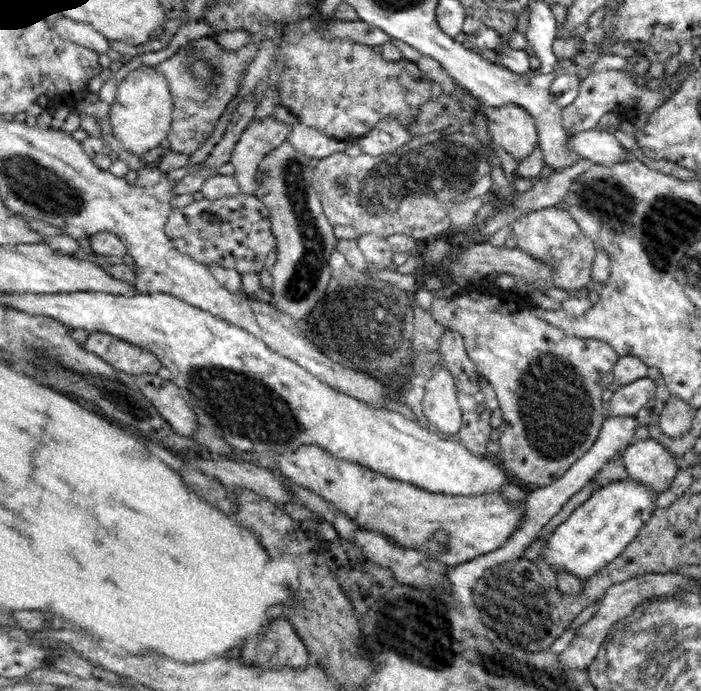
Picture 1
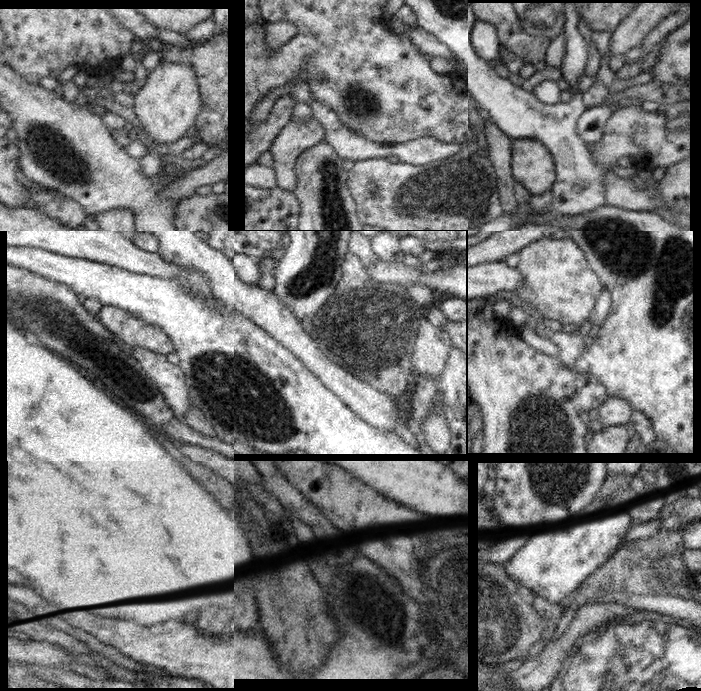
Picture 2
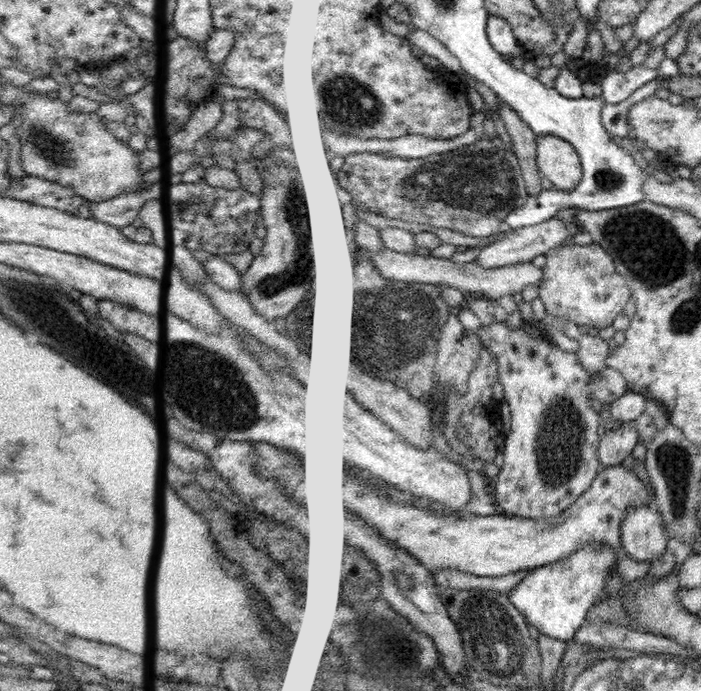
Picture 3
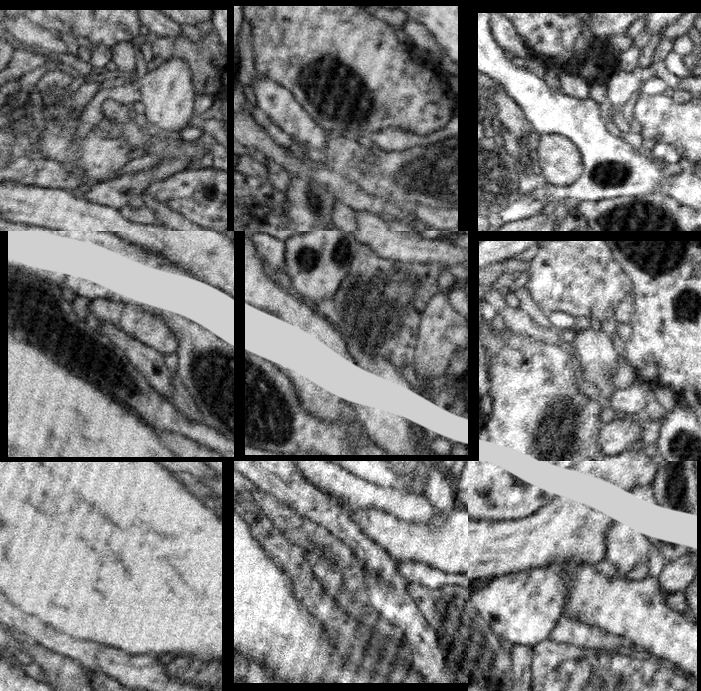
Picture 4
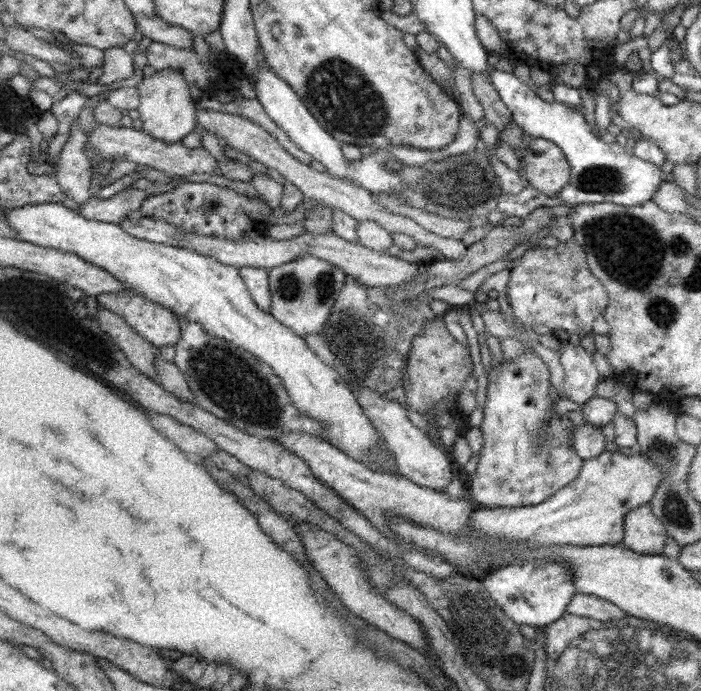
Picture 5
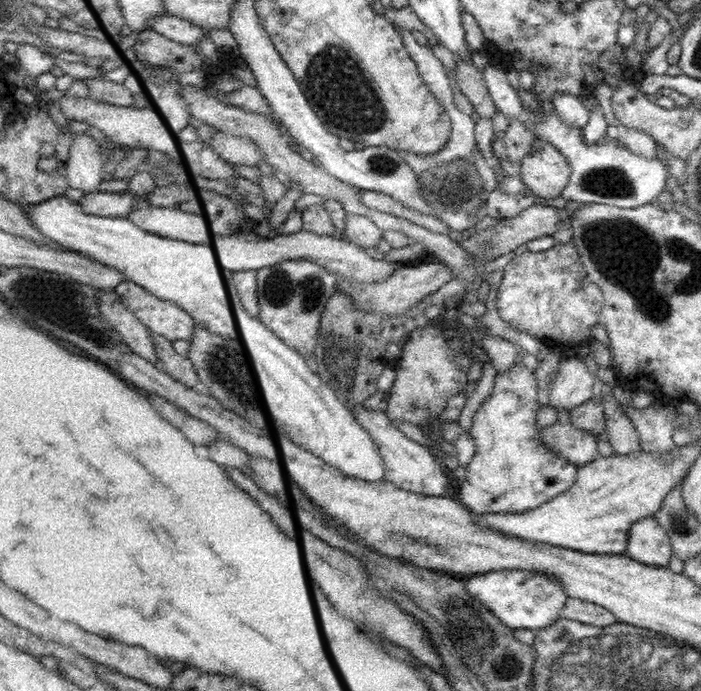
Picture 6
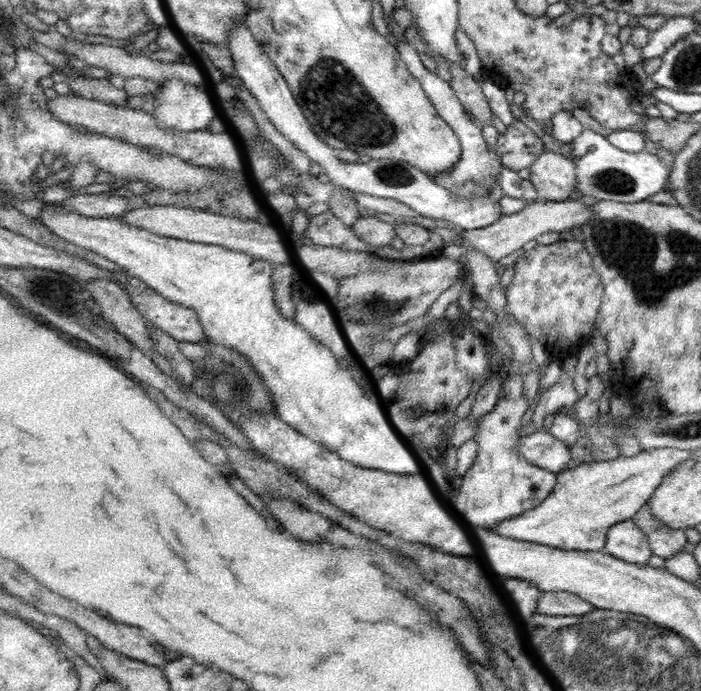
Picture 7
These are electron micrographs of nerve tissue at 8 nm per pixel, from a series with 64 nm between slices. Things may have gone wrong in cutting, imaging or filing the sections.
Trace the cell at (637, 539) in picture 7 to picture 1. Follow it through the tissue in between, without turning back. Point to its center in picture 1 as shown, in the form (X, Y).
(645, 461)

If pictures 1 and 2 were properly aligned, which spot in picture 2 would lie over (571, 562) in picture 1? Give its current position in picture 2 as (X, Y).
(545, 574)

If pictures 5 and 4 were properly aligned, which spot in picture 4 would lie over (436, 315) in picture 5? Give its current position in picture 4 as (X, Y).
(447, 291)

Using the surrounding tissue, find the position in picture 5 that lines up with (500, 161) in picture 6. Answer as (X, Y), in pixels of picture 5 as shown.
(507, 160)

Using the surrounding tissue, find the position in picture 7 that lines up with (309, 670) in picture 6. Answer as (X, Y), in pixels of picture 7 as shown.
(303, 666)

